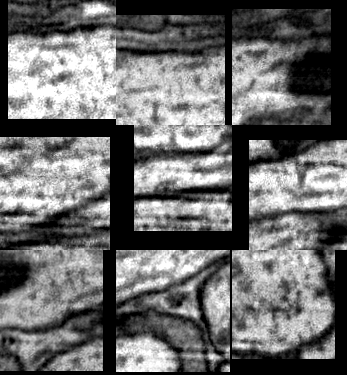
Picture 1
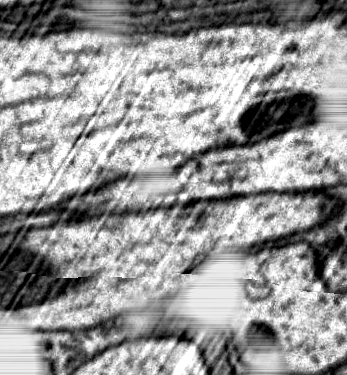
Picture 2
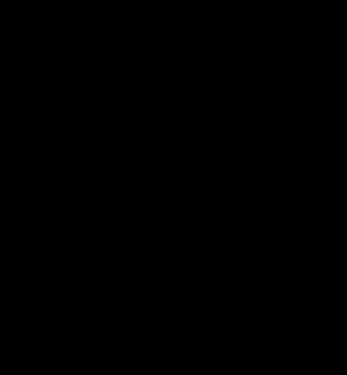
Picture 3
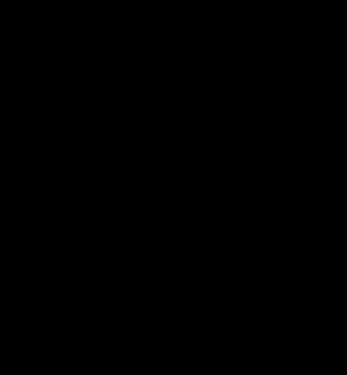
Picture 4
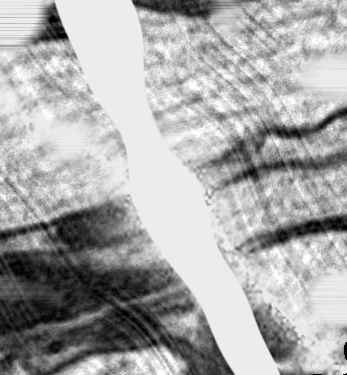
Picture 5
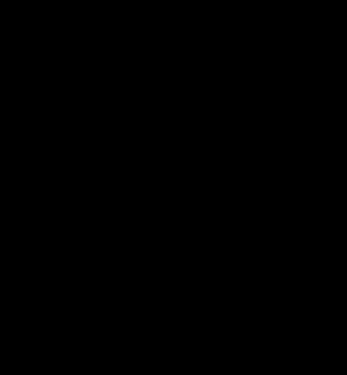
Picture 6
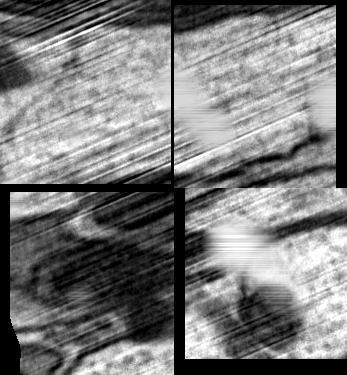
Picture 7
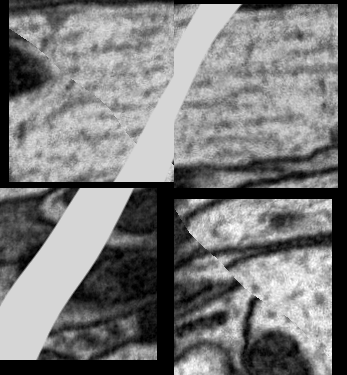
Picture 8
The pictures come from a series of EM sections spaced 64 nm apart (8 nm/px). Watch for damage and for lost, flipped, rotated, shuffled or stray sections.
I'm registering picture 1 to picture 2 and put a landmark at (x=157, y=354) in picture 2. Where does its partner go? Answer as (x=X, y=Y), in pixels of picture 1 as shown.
(x=137, y=350)

